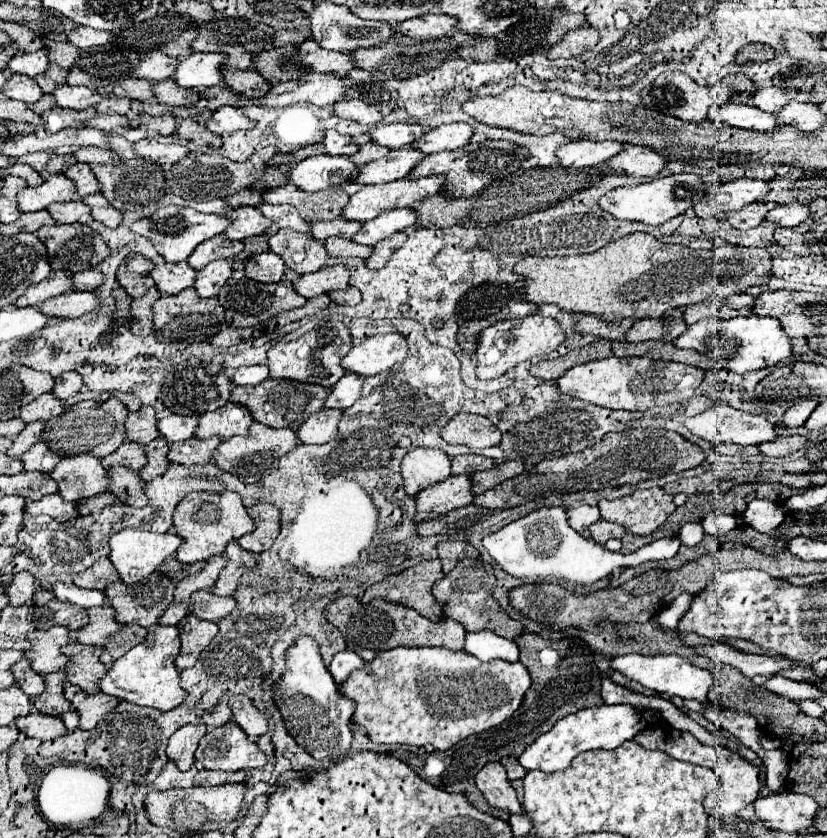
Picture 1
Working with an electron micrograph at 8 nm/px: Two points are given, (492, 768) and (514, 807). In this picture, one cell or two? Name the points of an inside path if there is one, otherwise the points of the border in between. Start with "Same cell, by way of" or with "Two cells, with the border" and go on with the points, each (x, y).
Same cell, by way of (503, 788)

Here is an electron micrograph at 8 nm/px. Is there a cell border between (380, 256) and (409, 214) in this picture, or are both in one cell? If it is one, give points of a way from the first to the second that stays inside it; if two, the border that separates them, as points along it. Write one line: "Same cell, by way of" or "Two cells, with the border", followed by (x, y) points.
Two cells, with the border (372, 247), (373, 245), (376, 245), (379, 241), (382, 241), (383, 239), (386, 239), (387, 237), (394, 235), (395, 233), (403, 232)

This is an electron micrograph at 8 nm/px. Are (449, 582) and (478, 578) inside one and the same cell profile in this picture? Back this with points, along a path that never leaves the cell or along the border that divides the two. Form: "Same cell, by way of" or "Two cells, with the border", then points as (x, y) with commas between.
Same cell, by way of (464, 581)

